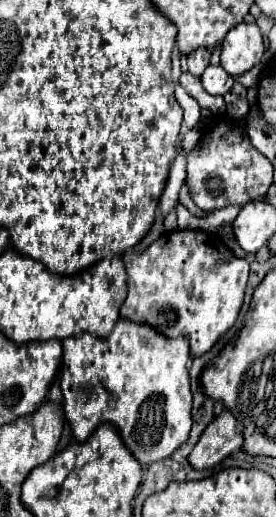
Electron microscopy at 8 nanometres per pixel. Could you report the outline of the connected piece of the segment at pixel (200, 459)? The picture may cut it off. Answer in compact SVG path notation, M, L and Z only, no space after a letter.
M222 412L208 424L208 430L200 436L188 462L194 470L206 470L220 464L232 452L242 448L242 426L230 412Z

